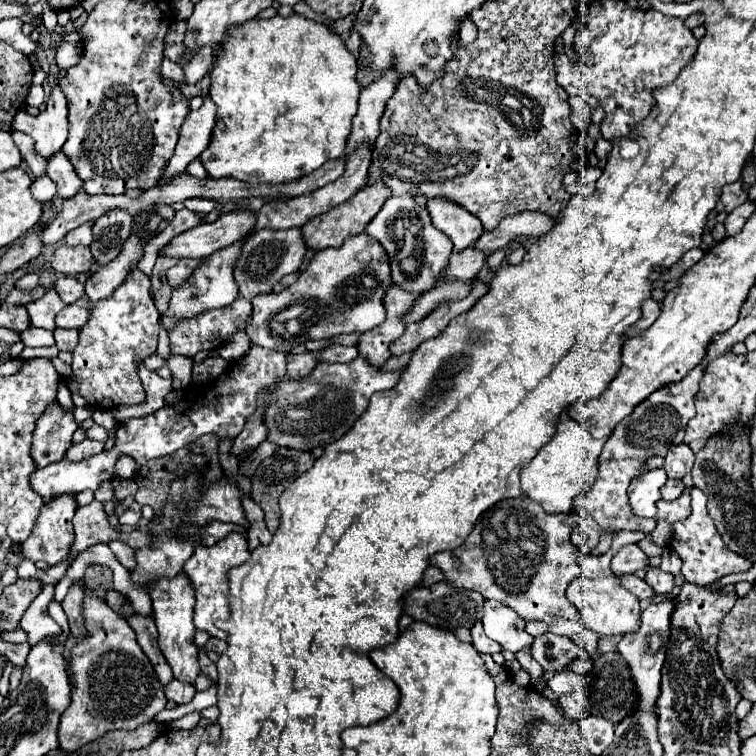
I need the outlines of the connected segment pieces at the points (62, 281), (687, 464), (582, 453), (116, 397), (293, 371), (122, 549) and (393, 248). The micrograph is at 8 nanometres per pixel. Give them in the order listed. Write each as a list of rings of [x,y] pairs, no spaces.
[[[59,277],[55,281],[55,291],[63,299],[63,303],[67,303],[67,305],[69,303],[75,303],[79,297],[85,295],[83,283],[77,277]]]
[[[681,443],[681,445],[675,445],[673,449],[669,449],[669,453],[665,455],[665,471],[667,471],[667,477],[671,479],[683,479],[687,473],[691,473],[693,469],[693,451],[689,449],[689,445]]]
[[[569,407],[559,415],[555,437],[543,445],[533,461],[521,469],[521,491],[537,501],[547,513],[569,513],[573,511],[573,499],[589,489],[597,477],[597,459],[603,443],[593,439],[583,425],[577,425],[569,417]]]
[[[133,269],[117,287],[113,297],[97,301],[91,307],[91,319],[79,333],[79,345],[73,355],[71,391],[79,391],[95,409],[113,409],[117,405],[139,405],[145,401],[145,389],[137,377],[135,359],[145,359],[157,349],[159,311],[149,297],[151,281]]]
[[[309,351],[309,353],[305,353],[305,355],[287,355],[287,375],[289,377],[293,377],[293,379],[303,379],[303,377],[307,377],[311,371],[313,371],[313,367],[317,365],[317,351],[313,353],[313,351]]]
[[[111,541],[109,547],[111,547],[111,551],[115,553],[115,557],[119,559],[119,563],[121,563],[129,573],[133,573],[135,567],[137,567],[135,551],[133,551],[129,545],[125,545],[123,541]]]
[[[409,193],[401,197],[389,197],[383,209],[365,227],[365,233],[387,249],[391,279],[407,291],[423,293],[435,287],[447,267],[449,255],[453,253],[453,243],[449,241],[449,237],[433,227],[427,209],[417,205],[415,197],[409,197]]]

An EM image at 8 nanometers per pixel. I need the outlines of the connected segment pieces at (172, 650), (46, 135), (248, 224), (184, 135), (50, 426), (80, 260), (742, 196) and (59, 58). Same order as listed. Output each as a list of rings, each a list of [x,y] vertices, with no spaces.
[[[181,571],[181,577],[169,577],[169,581],[161,577],[161,581],[157,581],[157,585],[149,585],[147,591],[153,601],[153,617],[159,631],[159,647],[173,669],[173,677],[183,683],[193,683],[195,677],[199,675],[199,663],[197,663],[199,649],[193,643],[195,597],[193,597],[193,585],[189,585],[189,577],[185,577],[183,571]]]
[[[55,85],[51,89],[49,99],[45,101],[45,111],[41,111],[37,117],[19,111],[13,123],[17,131],[23,131],[33,137],[35,151],[45,159],[61,151],[67,139],[67,101],[61,93],[61,87]]]
[[[235,209],[223,213],[213,223],[197,225],[181,235],[177,235],[169,245],[161,249],[167,257],[209,257],[211,253],[225,249],[241,239],[245,239],[255,227],[255,211]]]
[[[205,95],[203,101],[205,103],[203,103],[201,109],[189,113],[189,119],[185,121],[185,125],[181,129],[181,139],[177,143],[175,155],[171,157],[169,165],[165,167],[165,175],[163,175],[161,181],[179,175],[209,145],[211,129],[213,129],[213,123],[215,123],[215,105],[209,99],[209,95]]]
[[[53,401],[45,413],[37,421],[37,429],[33,431],[33,459],[35,467],[41,469],[49,463],[61,461],[65,457],[65,449],[71,445],[71,435],[77,431],[77,423],[73,413],[65,413],[57,401]]]
[[[61,245],[51,259],[51,267],[63,275],[81,275],[93,267],[93,255],[89,247]]]
[[[735,181],[733,185],[727,185],[727,187],[723,189],[723,197],[727,197],[727,203],[725,203],[725,199],[721,199],[727,211],[731,211],[733,207],[745,203],[745,199],[747,199],[745,183],[743,183],[743,181]]]
[[[63,43],[55,53],[55,65],[63,71],[71,69],[81,57],[81,45],[79,43]]]

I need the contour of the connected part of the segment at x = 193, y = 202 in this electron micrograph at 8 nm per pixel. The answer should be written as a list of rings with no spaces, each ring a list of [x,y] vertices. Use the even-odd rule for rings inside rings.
[[[187,199],[183,205],[185,205],[189,211],[201,213],[201,215],[207,215],[207,213],[211,213],[213,209],[217,209],[217,203],[215,203],[215,201],[209,201],[209,199]]]

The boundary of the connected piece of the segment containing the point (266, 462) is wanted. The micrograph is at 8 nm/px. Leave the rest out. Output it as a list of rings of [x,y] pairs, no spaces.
[[[281,447],[271,457],[263,459],[251,479],[251,499],[265,511],[265,523],[271,533],[279,525],[279,495],[301,473],[311,469],[315,457],[309,451]]]

